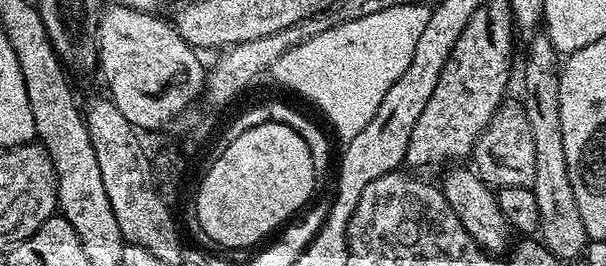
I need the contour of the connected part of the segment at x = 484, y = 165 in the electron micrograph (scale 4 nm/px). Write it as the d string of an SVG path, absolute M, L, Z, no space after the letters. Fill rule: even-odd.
M504 102L493 114L493 118L487 123L487 128L479 135L475 143L473 153L474 171L480 178L498 190L505 186L532 187L534 182L534 154L532 131L529 130L529 122L518 103Z

